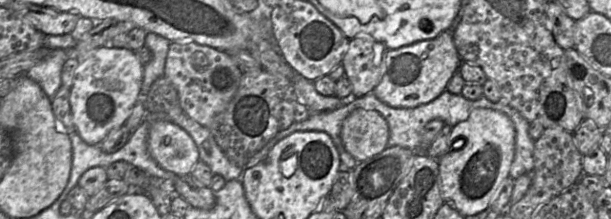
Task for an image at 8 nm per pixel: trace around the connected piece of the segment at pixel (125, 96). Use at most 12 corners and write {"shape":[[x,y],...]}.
{"shape":[[99,47],[70,88],[76,132],[98,145],[125,125],[143,67],[133,50]]}

